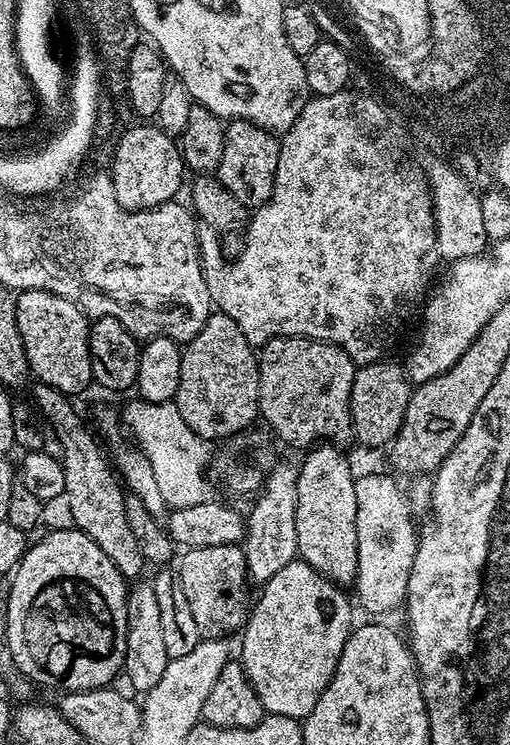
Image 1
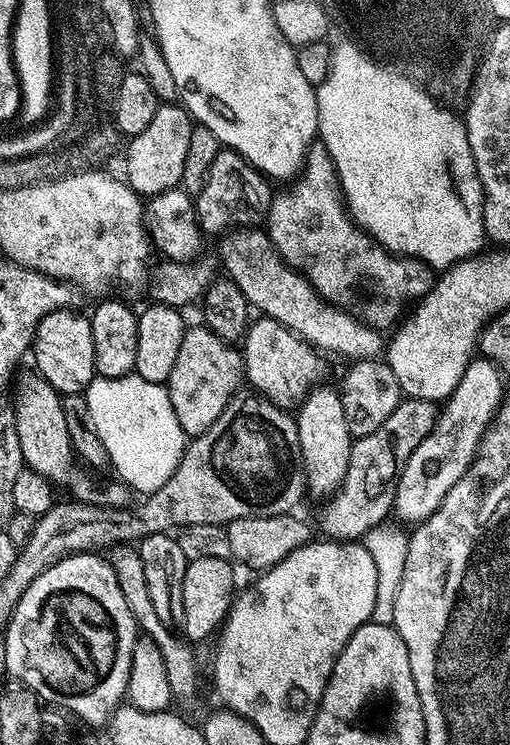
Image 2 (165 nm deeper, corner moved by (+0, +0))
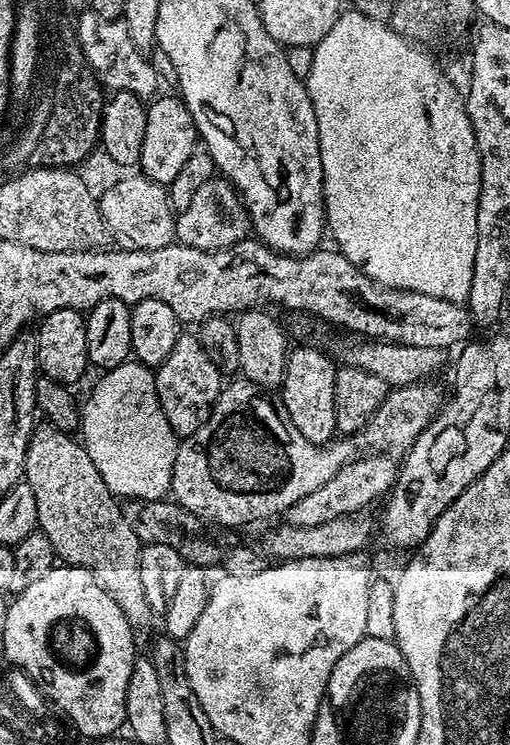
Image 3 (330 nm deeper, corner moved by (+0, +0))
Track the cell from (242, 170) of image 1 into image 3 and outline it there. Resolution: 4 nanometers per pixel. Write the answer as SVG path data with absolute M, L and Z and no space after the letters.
M219 174L213 176L194 193L186 210L176 213L176 240L194 250L222 250L233 248L238 242L249 239L252 220L236 187Z

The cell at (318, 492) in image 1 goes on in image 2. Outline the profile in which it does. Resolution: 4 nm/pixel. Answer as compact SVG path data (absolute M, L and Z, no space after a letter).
M328 387L314 388L304 403L299 405L294 416L300 443L300 463L304 465L306 492L309 497L328 498L339 491L350 466L350 450L354 443L354 438L346 426L346 414L342 414L340 393L335 387Z

